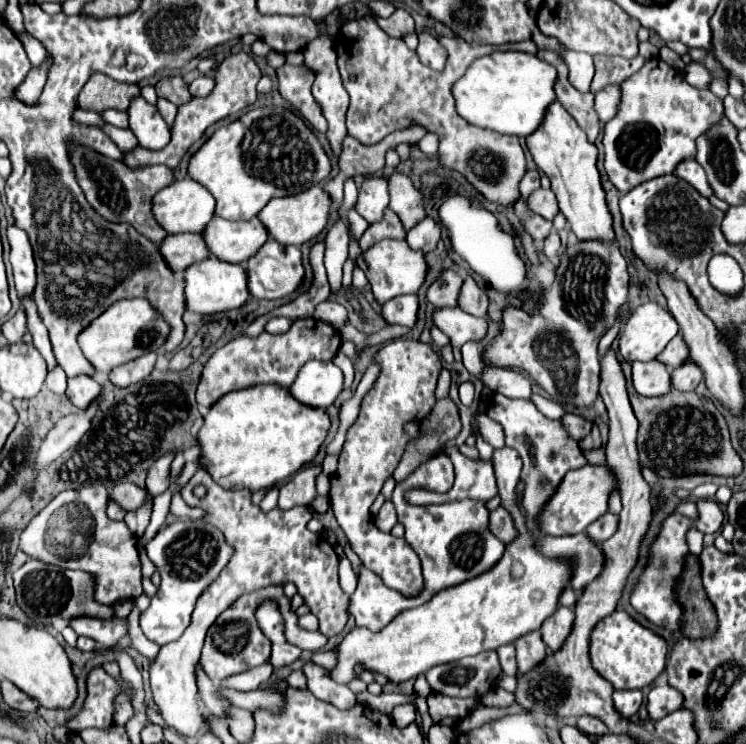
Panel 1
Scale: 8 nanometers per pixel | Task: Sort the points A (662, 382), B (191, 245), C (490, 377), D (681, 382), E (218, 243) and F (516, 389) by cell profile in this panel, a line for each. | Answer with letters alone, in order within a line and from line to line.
A
B
C F
D
E

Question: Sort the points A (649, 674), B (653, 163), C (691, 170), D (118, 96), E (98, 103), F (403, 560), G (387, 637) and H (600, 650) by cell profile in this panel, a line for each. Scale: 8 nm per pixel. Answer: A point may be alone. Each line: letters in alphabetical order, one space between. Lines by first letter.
A H
B
C
D E
F
G

